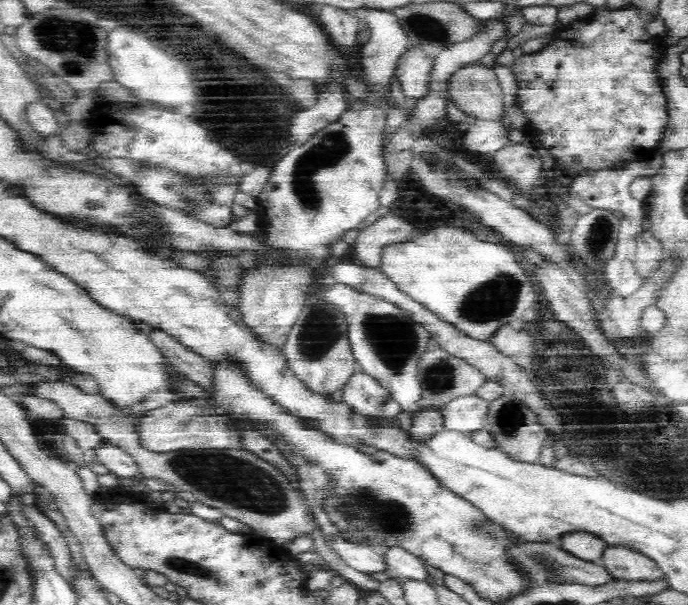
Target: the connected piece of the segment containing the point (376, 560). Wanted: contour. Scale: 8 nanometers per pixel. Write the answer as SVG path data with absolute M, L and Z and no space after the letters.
M338 538L338 540L328 539L327 541L340 558L357 571L373 576L388 572L388 564L383 550L370 545L356 546L355 544L347 544L342 538Z

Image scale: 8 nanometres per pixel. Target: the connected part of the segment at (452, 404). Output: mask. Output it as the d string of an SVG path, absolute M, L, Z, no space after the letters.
M476 393L468 394L466 396L458 396L458 398L449 400L444 405L444 408L442 408L442 411L444 411L444 417L446 417L444 427L466 432L474 432L478 429L486 429L488 428L490 420L490 417L488 417L490 416L490 404L491 401L486 398L480 398Z

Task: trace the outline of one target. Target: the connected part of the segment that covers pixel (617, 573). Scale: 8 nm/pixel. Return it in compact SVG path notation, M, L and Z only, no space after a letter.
M622 543L607 544L600 562L619 580L652 580L663 574L650 555Z

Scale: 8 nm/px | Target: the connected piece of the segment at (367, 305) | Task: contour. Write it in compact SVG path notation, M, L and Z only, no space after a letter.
M338 282L327 290L316 286L314 292L324 295L328 301L346 311L350 325L350 343L362 369L366 369L389 388L394 398L402 403L402 411L414 414L422 407L418 372L421 358L430 348L430 340L433 340L424 324L414 320L412 314L398 303L358 290L350 284Z

